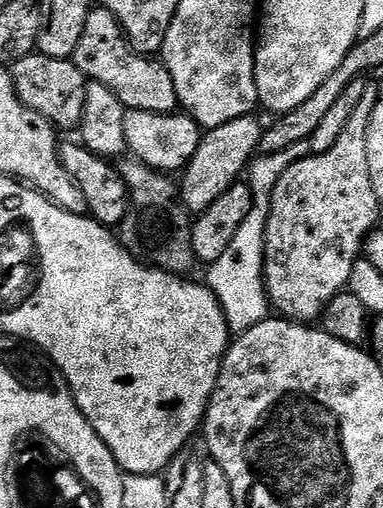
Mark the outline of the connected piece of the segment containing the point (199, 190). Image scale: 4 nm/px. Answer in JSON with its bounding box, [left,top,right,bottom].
[179,115,263,214]

